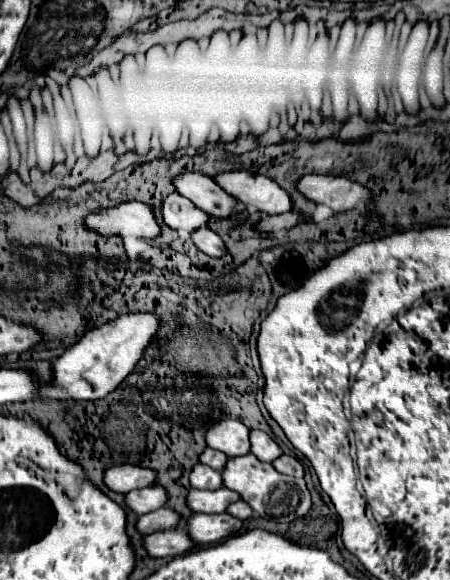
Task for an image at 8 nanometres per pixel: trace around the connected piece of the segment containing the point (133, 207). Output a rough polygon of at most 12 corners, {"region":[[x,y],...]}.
{"region":[[126,202],[98,210],[86,226],[102,236],[158,238],[154,208]]}

